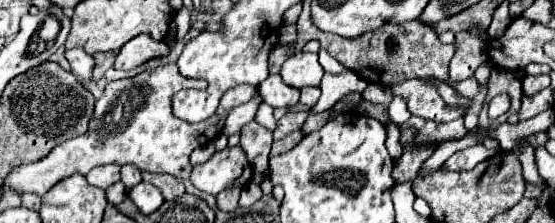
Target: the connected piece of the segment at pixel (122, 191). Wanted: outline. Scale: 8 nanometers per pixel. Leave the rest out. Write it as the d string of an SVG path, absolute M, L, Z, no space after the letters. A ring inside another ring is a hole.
M117 182L106 189L107 201L110 204L118 205L128 196L129 190L121 182Z

